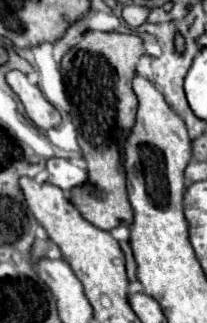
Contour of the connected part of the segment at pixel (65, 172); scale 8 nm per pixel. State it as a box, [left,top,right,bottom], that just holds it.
[46,158,86,192]

